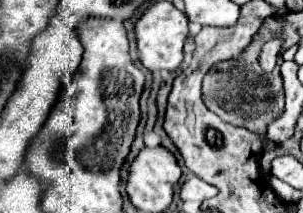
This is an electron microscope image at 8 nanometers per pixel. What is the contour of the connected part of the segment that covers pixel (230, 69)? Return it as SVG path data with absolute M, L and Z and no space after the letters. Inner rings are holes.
M275 19L263 21L259 31L255 33L251 45L239 55L239 59L221 61L213 65L203 79L203 103L223 121L247 127L251 131L263 133L263 129L283 113L283 81L281 77L269 77L261 71L257 63L259 49L265 41L275 39L277 33L285 33L285 23L277 25Z

